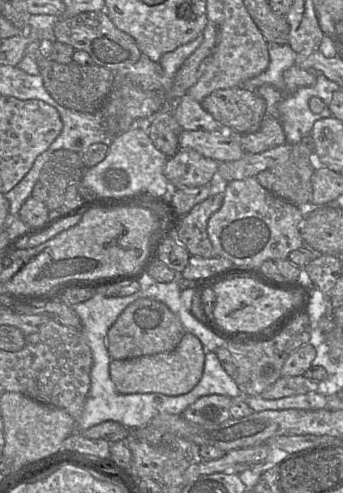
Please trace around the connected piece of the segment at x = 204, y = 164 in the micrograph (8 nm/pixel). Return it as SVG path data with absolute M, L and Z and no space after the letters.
M179 148L173 157L168 157L163 173L171 184L172 191L172 188L197 187L215 182L218 166L217 160L207 158L193 149Z

